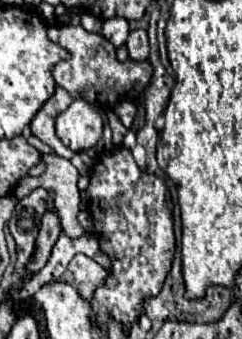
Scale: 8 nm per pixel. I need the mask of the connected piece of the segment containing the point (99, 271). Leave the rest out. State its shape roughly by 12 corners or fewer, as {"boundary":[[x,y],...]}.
{"boundary":[[76,255],[70,277],[82,299],[106,283],[106,269],[86,255]]}

